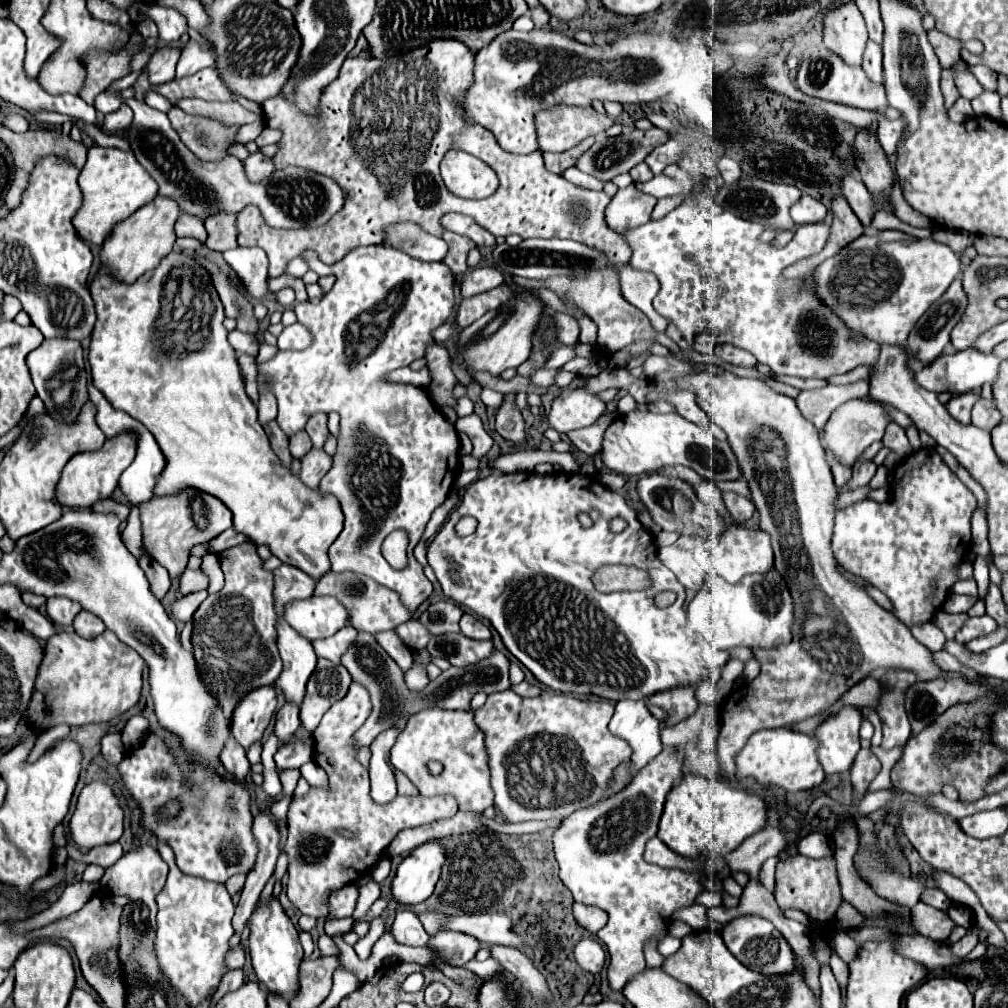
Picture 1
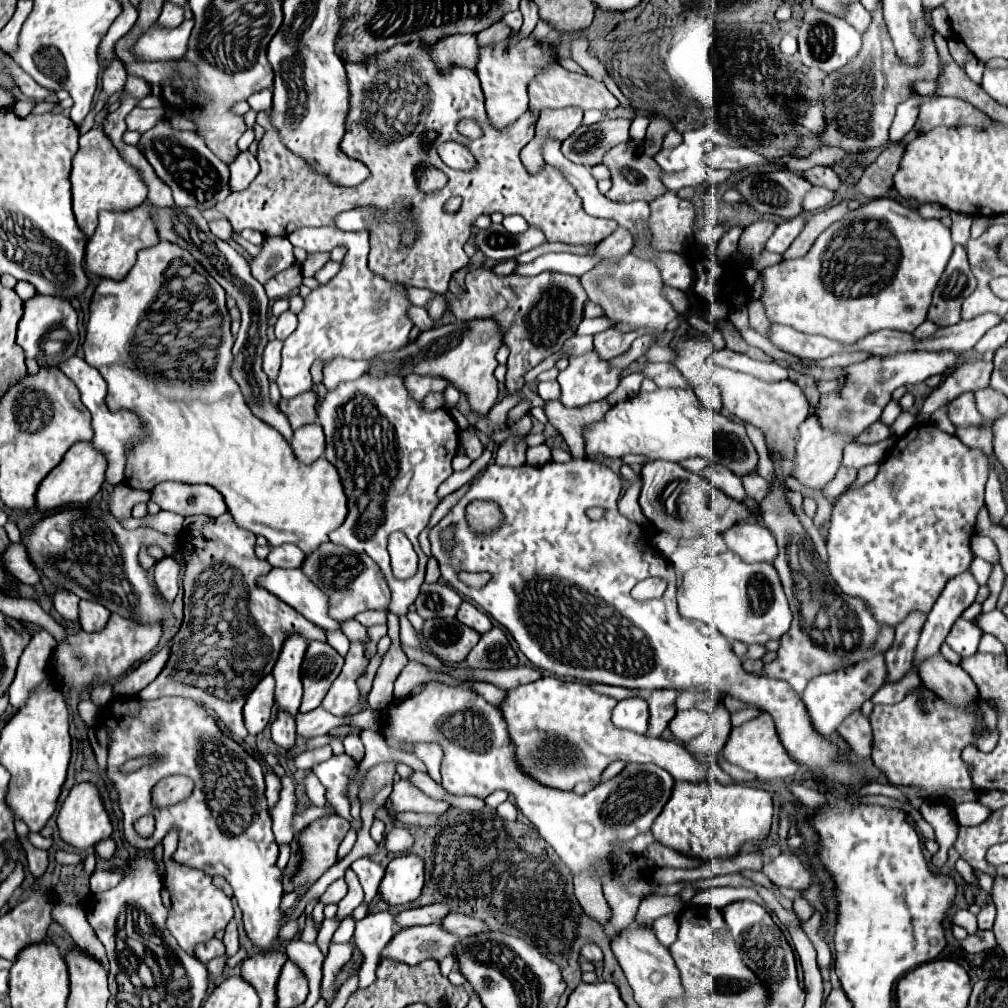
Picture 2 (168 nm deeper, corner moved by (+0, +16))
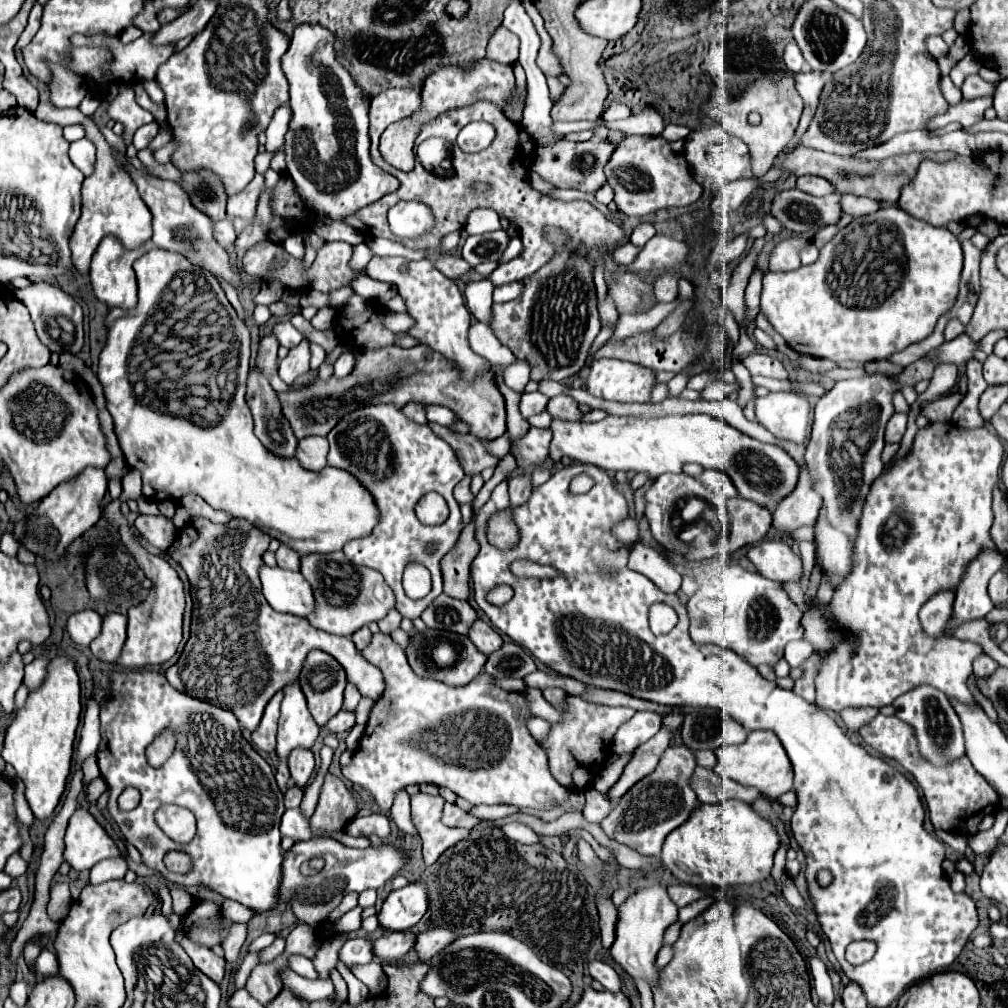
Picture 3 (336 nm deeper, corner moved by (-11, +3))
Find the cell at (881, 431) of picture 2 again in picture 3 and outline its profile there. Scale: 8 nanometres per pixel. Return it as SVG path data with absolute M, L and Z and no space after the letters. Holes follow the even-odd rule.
M894 413L890 417L888 427L886 427L886 443L900 443L906 431L906 419L908 419L906 413Z

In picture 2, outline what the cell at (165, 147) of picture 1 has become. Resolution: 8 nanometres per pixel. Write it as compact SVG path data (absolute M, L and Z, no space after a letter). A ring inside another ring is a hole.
M161 118L151 130L141 134L139 144L155 174L173 190L173 200L177 206L207 210L231 194L229 164L223 164L223 160L219 160L207 144L203 144L203 138L197 132L175 130L167 118Z

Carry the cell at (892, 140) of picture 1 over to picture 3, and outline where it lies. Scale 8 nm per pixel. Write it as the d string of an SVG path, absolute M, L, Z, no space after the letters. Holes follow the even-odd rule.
M992 95L978 97L978 99L972 99L972 101L960 101L958 105L950 107L948 113L934 117L930 121L928 129L940 129L940 127L944 127L952 121L960 121L962 127L970 127L972 123L978 123L978 121L984 119L984 111L990 105L992 105Z

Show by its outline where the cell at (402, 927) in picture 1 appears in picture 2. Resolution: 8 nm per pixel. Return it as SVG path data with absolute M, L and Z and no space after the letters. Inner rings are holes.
M371 912L355 926L355 942L361 948L365 960L359 972L359 988L367 988L375 980L375 970L381 960L383 948L391 942L391 936L399 932L393 912Z

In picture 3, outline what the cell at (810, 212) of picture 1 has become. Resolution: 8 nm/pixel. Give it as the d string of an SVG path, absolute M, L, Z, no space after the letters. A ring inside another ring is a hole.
M842 195L842 211L852 217L862 217L868 213L874 213L882 207L880 201L868 199L868 197L856 197L856 195Z

